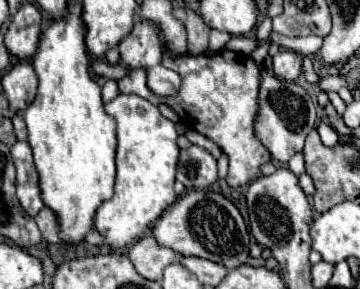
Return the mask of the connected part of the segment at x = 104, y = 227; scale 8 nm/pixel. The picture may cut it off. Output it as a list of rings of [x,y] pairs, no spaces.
[[[118,94],[104,104],[106,112],[116,118],[116,186],[114,196],[96,212],[94,228],[106,238],[112,248],[124,248],[140,240],[154,220],[174,204],[174,176],[178,166],[178,130],[176,124],[160,114],[148,100],[136,94]]]

